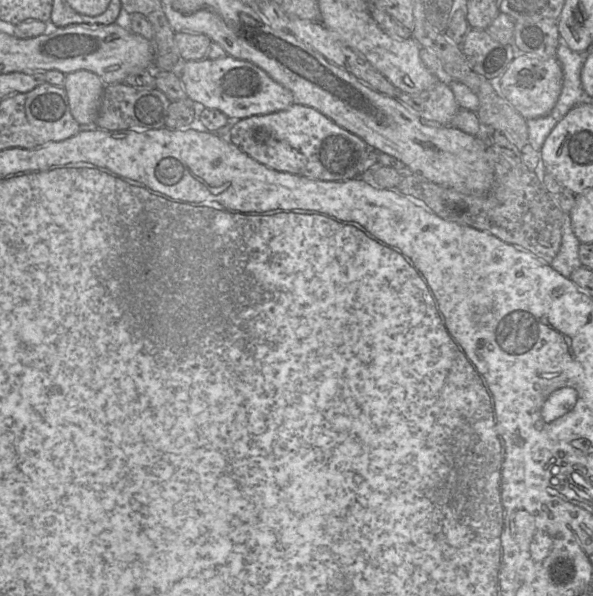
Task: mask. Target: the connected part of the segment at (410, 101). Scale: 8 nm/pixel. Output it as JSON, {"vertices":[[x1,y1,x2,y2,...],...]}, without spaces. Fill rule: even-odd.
{"vertices":[[438,81,431,88,421,92,398,92,396,98,423,119,438,122,443,126,450,126,460,109,451,88,443,81]]}

